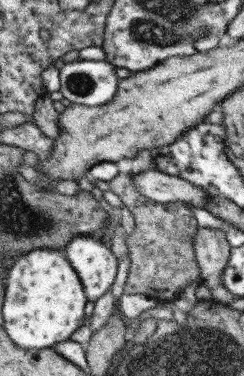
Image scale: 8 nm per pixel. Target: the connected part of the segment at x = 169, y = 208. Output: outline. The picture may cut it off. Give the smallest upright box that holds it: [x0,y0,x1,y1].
[108,176,200,301]

